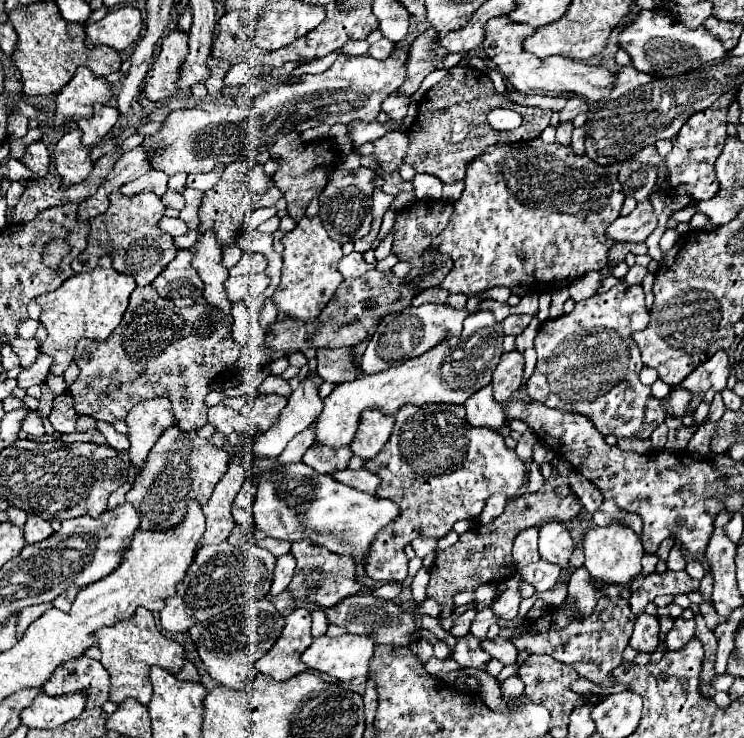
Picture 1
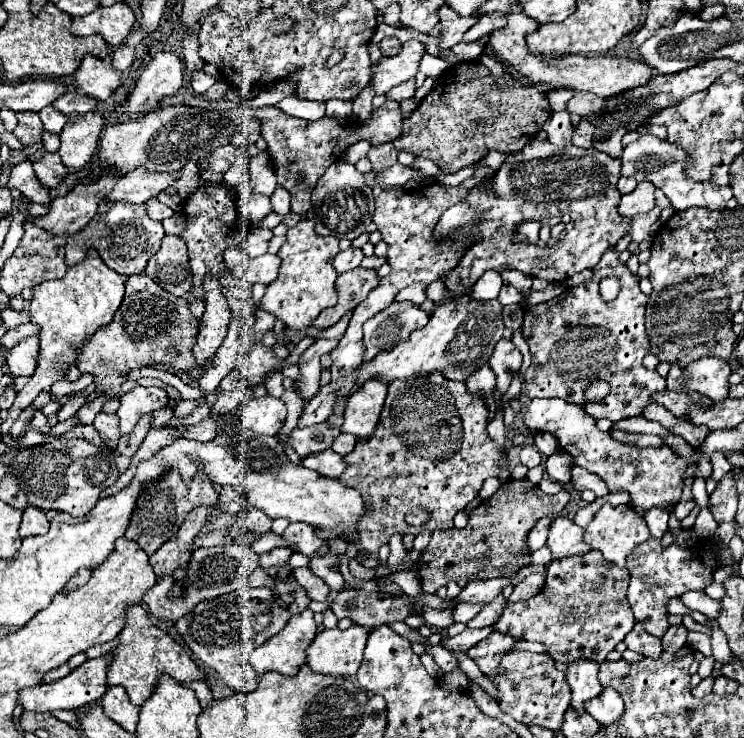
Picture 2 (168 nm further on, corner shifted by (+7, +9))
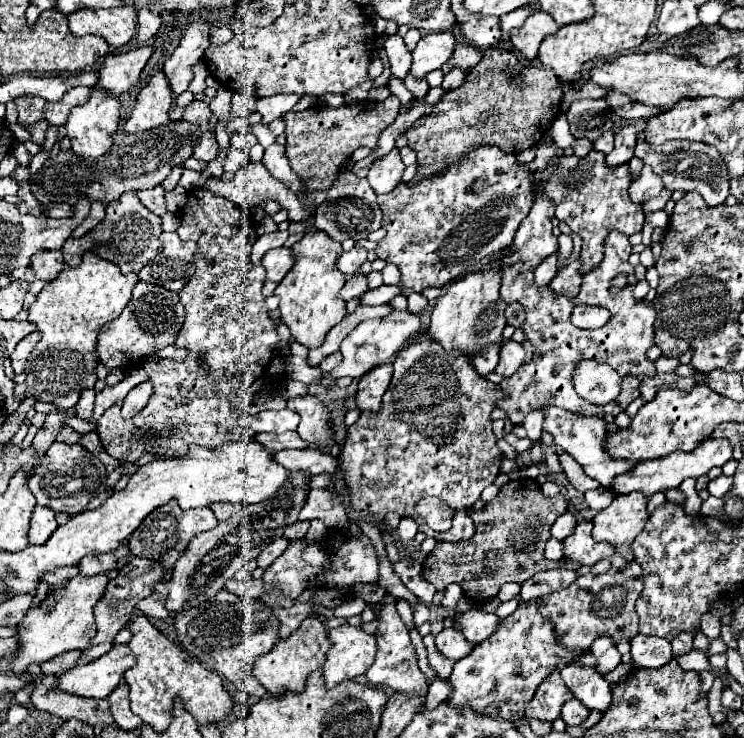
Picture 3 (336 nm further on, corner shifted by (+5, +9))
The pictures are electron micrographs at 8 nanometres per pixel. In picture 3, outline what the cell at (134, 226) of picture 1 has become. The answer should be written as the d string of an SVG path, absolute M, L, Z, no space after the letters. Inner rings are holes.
M126 192L120 196L120 200L116 200L106 208L106 218L94 230L90 230L86 236L78 240L76 238L66 240L66 244L62 246L64 260L68 266L76 266L80 264L86 252L94 252L100 258L114 262L124 274L140 272L142 266L146 266L162 250L162 242L158 240L158 236L162 234L160 224L162 224L160 216L152 214L146 206L142 206L134 192Z

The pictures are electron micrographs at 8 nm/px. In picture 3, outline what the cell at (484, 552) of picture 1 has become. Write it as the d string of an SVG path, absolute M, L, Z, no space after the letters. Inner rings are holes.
M530 478L510 480L506 486L500 488L498 496L492 502L488 502L482 510L474 510L476 514L472 516L472 520L476 524L476 534L470 540L438 542L436 544L436 548L424 560L424 570L422 570L424 580L434 584L438 592L442 592L448 584L456 582L456 584L462 586L468 602L476 604L476 602L484 602L486 598L494 598L506 582L522 584L522 582L526 582L526 578L530 578L530 576L534 576L536 572L542 572L542 570L558 570L558 568L572 570L572 568L576 568L572 560L550 562L550 560L544 558L544 546L550 538L550 524L554 524L554 520L560 514L566 512L566 506L568 504L562 498L562 494L558 494L554 498L546 498L540 492L540 488L534 484L534 480L530 480Z

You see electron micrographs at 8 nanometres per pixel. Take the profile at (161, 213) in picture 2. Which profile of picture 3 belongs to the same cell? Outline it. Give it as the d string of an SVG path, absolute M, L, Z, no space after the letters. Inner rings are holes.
M158 186L158 188L152 188L152 190L142 190L142 192L136 192L138 200L150 210L154 212L156 216L162 216L166 212L166 204L164 204L164 188Z

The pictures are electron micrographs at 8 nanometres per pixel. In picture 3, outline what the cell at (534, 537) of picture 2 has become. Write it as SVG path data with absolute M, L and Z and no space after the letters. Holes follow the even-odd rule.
M564 512L564 514L554 522L554 526L552 526L552 538L564 540L566 536L570 536L570 534L574 532L576 524L578 524L576 516L574 516L572 512Z

